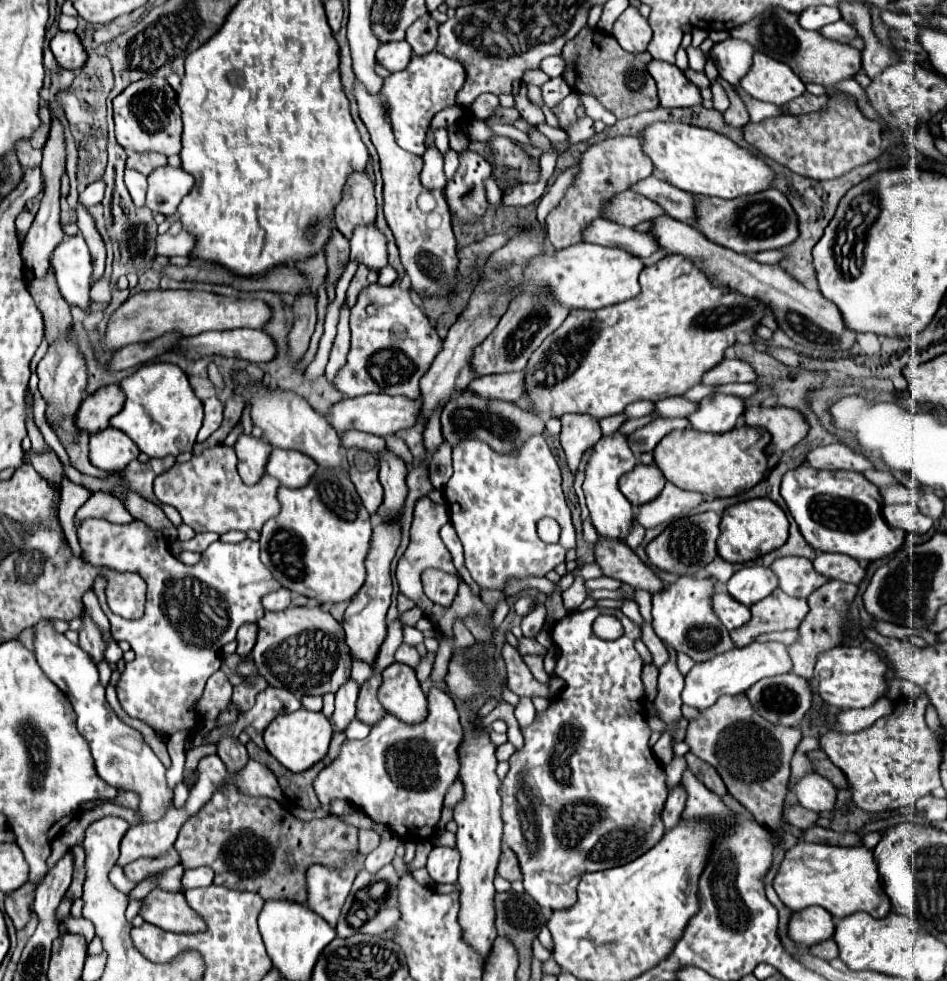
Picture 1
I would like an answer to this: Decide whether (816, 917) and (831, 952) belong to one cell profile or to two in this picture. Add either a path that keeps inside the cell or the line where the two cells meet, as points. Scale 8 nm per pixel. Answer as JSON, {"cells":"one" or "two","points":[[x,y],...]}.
{"cells":"two","points":[[808,948],[812,947],[813,945],[822,943],[823,941],[827,941],[827,939],[833,938]]}

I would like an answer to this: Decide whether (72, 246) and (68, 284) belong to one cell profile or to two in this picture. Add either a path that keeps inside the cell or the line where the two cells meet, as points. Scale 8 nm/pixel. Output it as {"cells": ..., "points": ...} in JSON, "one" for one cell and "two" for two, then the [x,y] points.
{"cells":"one","points":[[70,265]]}

